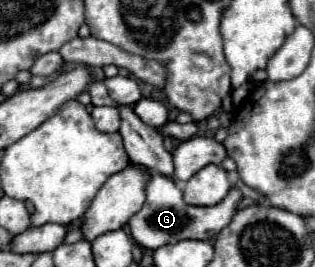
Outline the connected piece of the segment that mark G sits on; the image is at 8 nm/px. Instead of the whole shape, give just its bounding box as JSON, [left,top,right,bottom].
[128,173,242,249]

